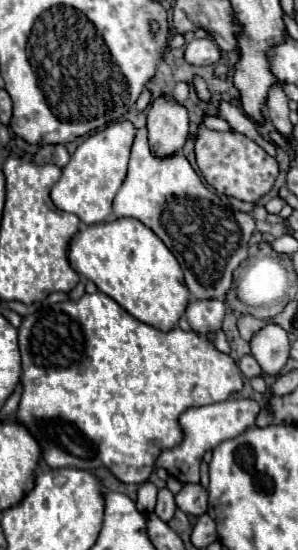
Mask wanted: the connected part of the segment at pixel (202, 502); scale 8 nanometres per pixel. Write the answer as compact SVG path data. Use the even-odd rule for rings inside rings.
M184 485L180 493L176 493L176 507L190 515L204 515L208 505L208 493L200 485Z

